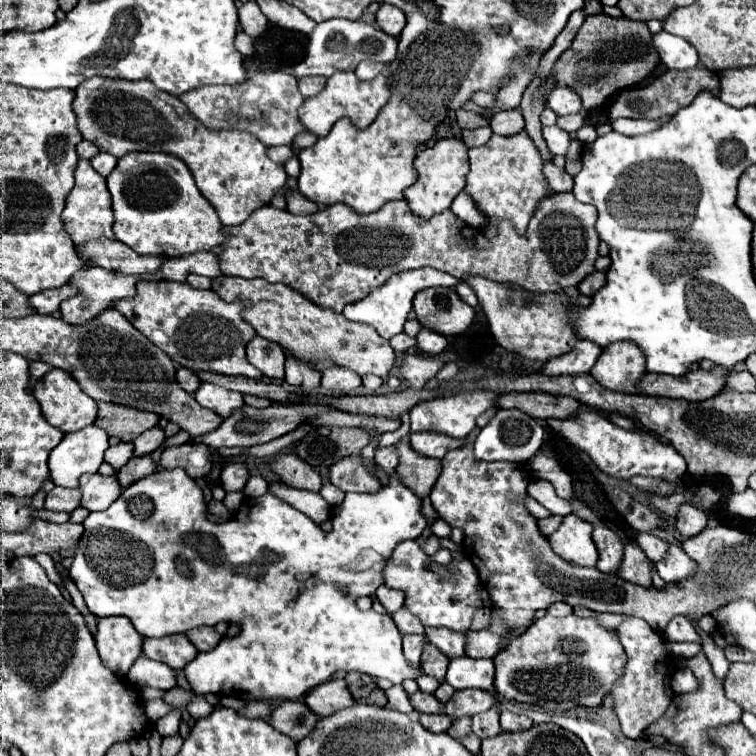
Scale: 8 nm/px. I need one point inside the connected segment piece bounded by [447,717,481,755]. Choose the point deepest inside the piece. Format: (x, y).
(461, 729)

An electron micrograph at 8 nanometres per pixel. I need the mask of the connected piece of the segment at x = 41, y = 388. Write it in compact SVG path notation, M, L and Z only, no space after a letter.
M51 369L47 375L43 375L35 387L33 387L35 399L41 405L41 411L45 415L45 419L59 427L61 431L77 431L83 429L87 425L91 425L97 417L97 403L79 387L79 383L63 369Z

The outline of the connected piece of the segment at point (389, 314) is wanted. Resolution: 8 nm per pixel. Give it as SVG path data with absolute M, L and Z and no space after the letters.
M431 267L415 269L415 271L403 271L403 273L393 275L393 279L389 279L383 287L373 289L365 299L347 305L343 309L343 315L347 319L351 319L351 321L375 327L375 331L381 337L391 339L393 335L403 331L403 325L405 325L405 321L409 317L409 311L413 309L413 297L415 297L417 291L427 289L427 287L455 287L455 285L457 285L457 279L453 279L451 275L445 275L445 273L437 271L437 269L431 269Z

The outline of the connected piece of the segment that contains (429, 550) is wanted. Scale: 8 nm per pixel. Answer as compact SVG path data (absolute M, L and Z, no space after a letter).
M435 535L419 537L419 539L417 539L417 543L421 545L421 549L423 549L427 555L433 555L433 553L437 553L437 551L441 549L441 543L439 543L439 539L437 539Z

